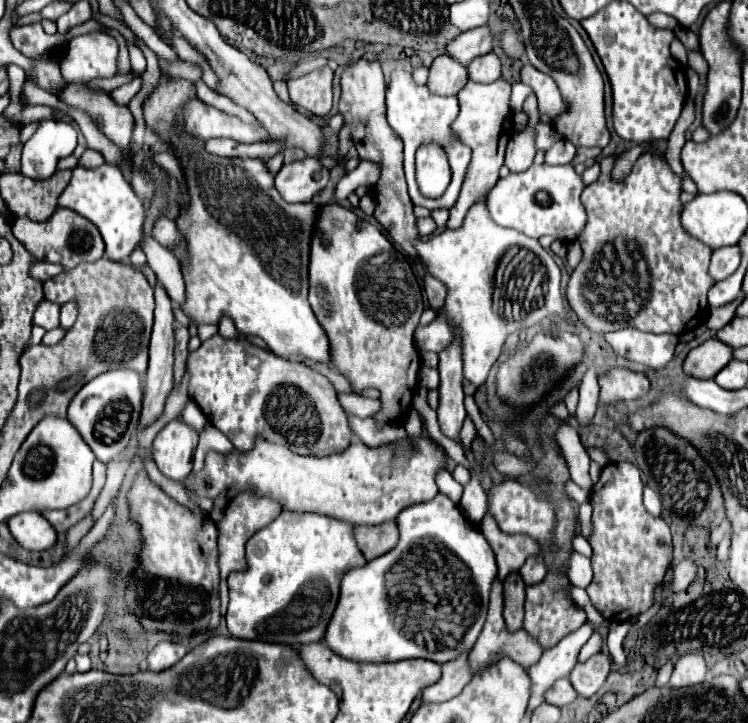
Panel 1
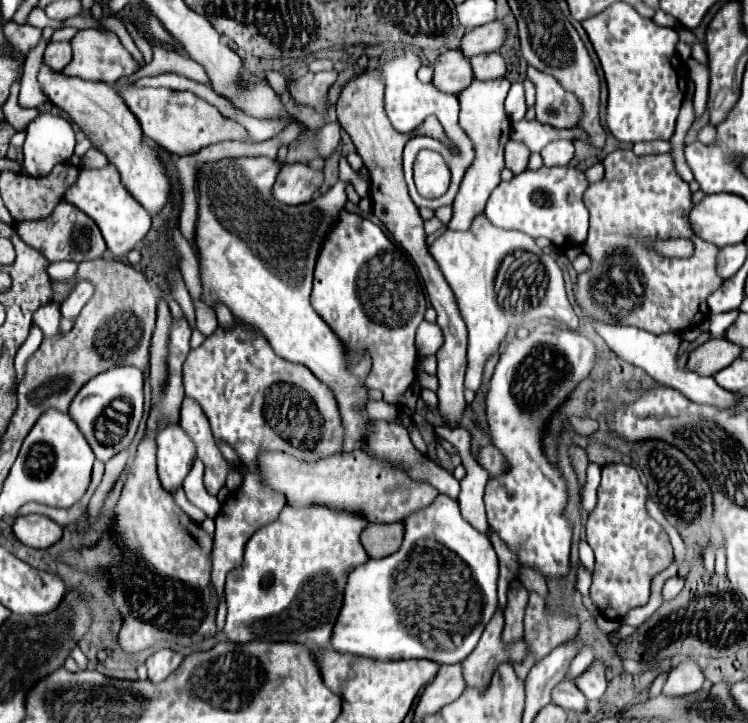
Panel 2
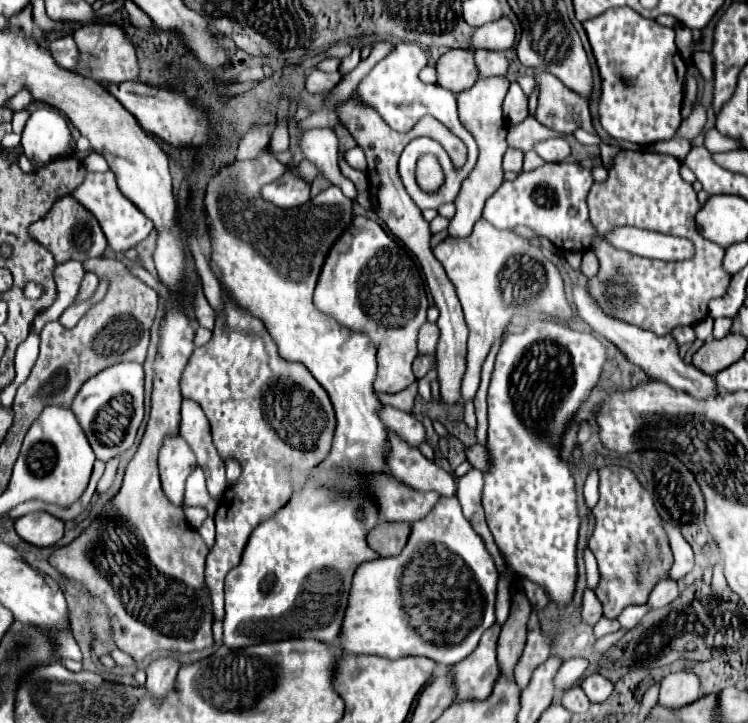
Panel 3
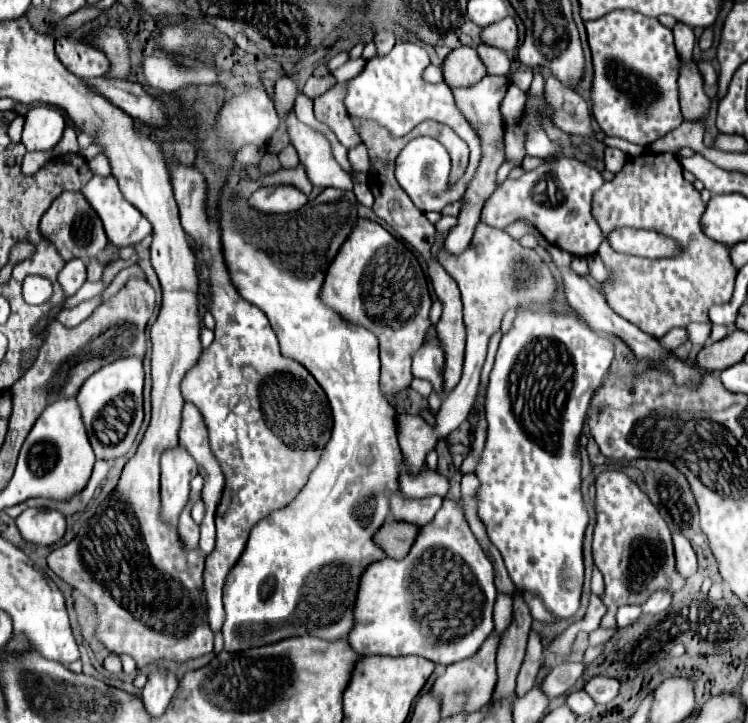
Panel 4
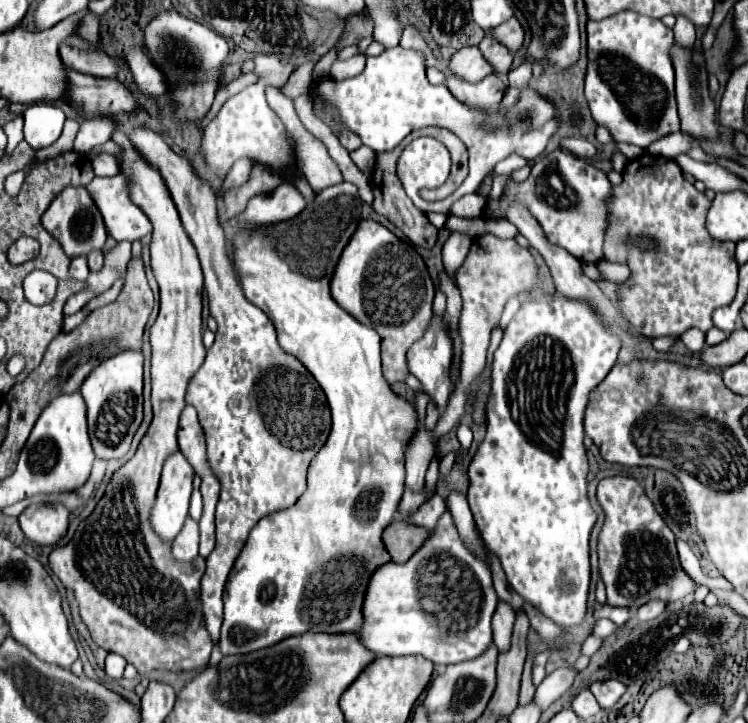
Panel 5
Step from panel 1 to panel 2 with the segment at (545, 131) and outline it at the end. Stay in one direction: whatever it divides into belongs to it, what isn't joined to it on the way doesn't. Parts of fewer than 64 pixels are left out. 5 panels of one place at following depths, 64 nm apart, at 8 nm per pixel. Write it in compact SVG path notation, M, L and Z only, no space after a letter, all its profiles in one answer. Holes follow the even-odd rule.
M520 120L514 122L510 130L510 138L512 140L520 140L522 144L526 144L528 148L532 148L532 152L540 152L548 142L554 140L586 140L588 136L580 130L580 128L572 128L572 130L556 130L552 126L544 126L538 120Z

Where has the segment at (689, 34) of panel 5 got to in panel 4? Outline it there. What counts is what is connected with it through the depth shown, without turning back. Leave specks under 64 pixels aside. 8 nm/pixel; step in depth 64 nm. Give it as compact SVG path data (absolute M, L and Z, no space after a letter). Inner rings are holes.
M678 22L674 28L672 28L672 32L674 32L674 40L676 40L676 50L678 50L678 54L682 56L682 58L692 58L692 48L694 48L694 32L692 32L692 28L688 28L686 24L682 24L682 22Z

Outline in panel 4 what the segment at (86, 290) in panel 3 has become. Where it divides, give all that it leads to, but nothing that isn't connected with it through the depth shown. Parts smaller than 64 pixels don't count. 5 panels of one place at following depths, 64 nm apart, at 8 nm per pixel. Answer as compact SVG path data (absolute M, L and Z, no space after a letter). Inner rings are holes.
M90 258L88 260L88 280L100 280L104 272L104 262L100 262L98 258Z

